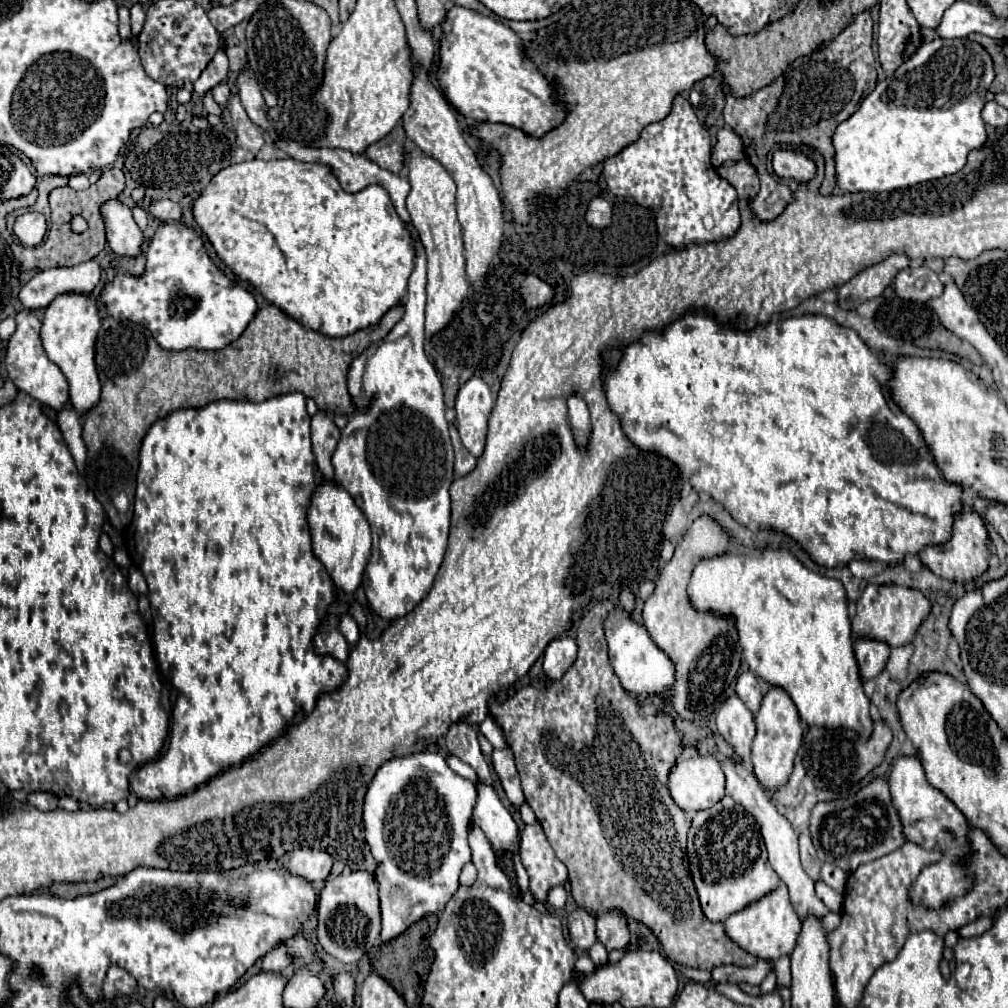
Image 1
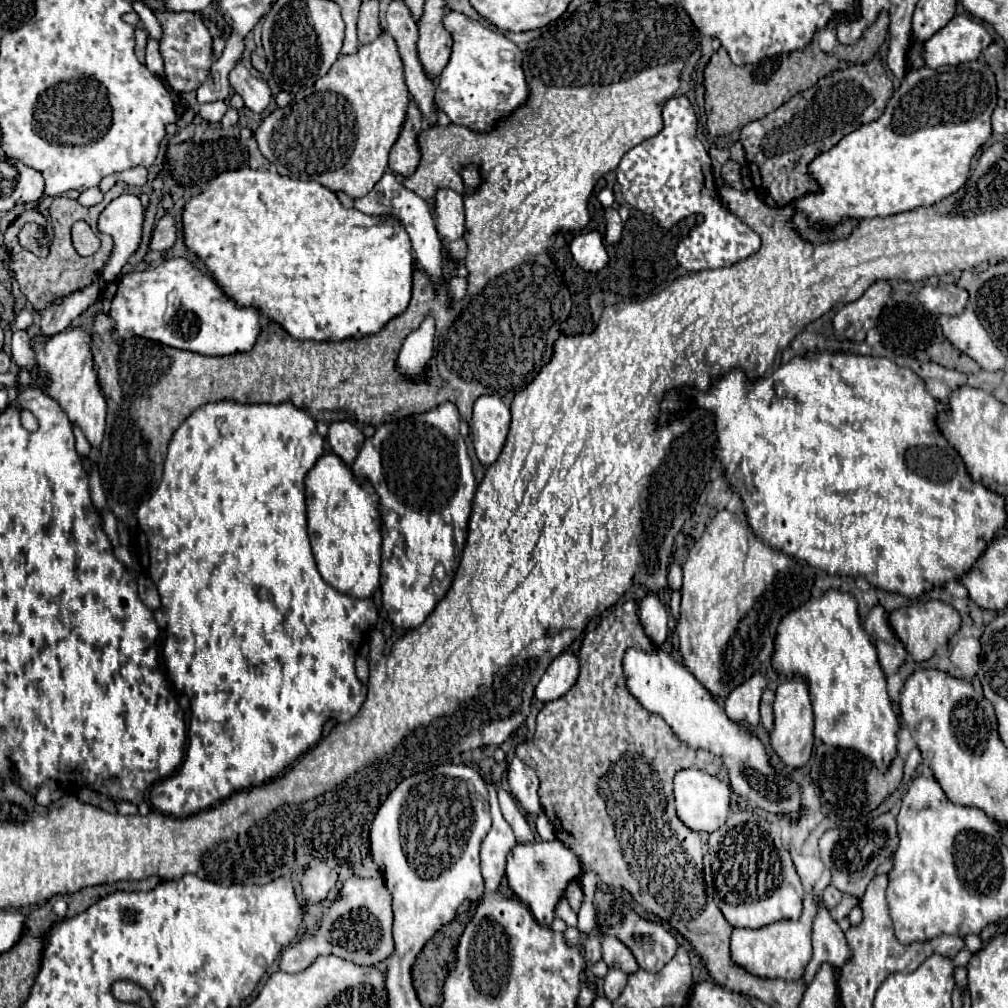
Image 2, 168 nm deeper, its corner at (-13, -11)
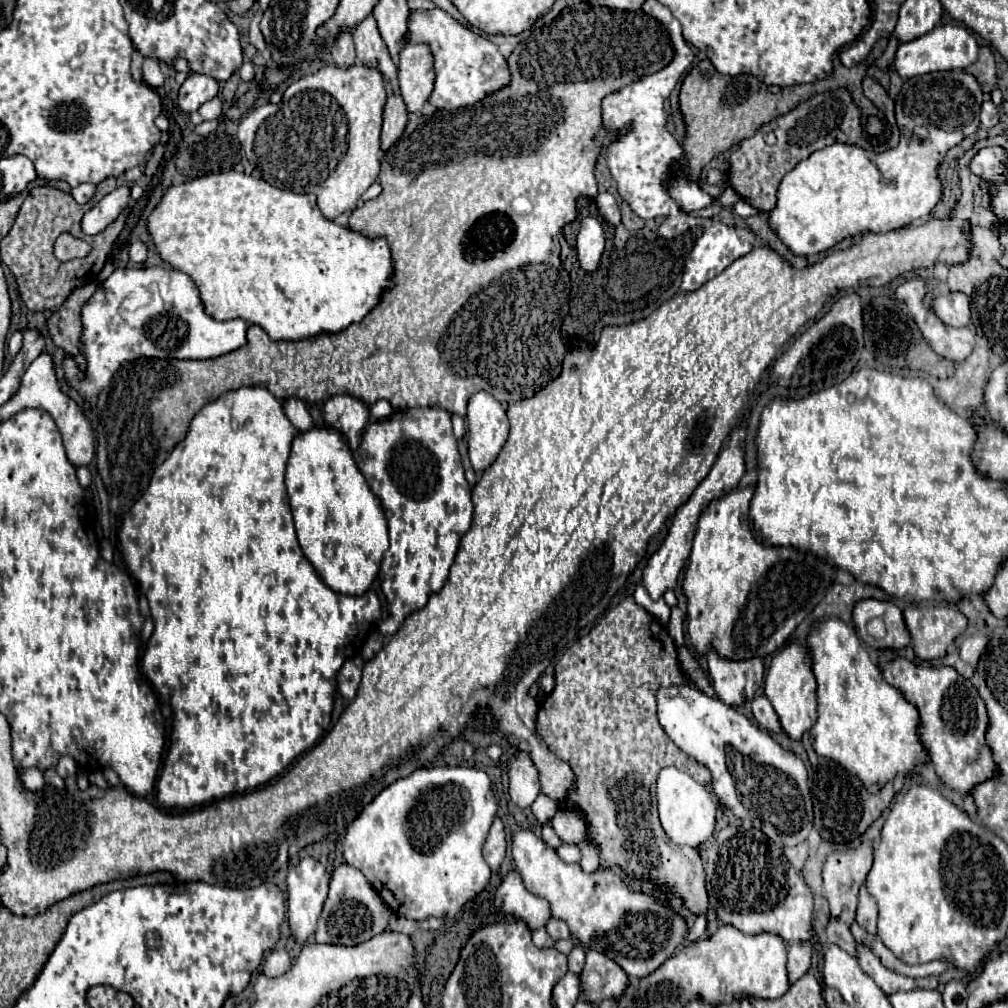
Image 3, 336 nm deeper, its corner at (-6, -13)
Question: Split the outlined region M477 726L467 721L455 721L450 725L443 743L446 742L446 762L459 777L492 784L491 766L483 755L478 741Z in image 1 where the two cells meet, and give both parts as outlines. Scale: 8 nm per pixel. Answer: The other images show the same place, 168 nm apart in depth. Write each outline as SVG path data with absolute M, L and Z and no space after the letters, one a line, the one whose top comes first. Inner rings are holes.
M455 721L448 728L443 740L448 747L448 750L445 751L470 765L481 781L492 784L490 761L485 758L480 749L478 732L477 726L471 725L467 721Z
M446 753L445 759L450 769L452 769L454 773L458 774L459 777L472 780L473 782L477 781L478 774L475 773L474 769L472 769L470 765L463 763L463 761L458 759L458 757L449 753Z

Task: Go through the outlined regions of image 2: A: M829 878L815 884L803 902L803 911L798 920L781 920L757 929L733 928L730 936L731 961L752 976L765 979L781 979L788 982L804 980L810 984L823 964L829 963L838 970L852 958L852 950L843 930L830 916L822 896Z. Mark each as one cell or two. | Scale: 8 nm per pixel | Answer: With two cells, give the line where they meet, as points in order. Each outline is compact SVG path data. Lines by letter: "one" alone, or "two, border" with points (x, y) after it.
A: two, border (821, 903), (811, 921), (811, 956), (803, 971), (802, 978)

